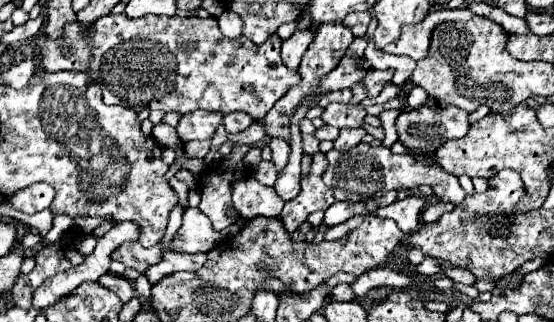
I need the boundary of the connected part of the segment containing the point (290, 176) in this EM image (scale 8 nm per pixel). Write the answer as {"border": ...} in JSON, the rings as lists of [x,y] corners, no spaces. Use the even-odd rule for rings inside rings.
{"border":[[[314,96],[312,100],[306,100],[304,104],[300,104],[300,108],[296,108],[294,116],[292,116],[292,142],[290,142],[290,160],[288,160],[288,166],[280,172],[274,188],[276,188],[276,194],[288,202],[292,200],[298,192],[300,192],[300,158],[302,158],[302,136],[300,136],[300,130],[298,130],[298,122],[306,116],[308,108],[314,104]]]}

